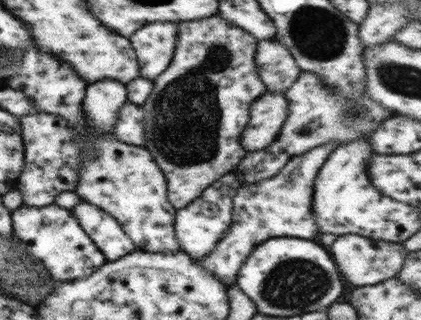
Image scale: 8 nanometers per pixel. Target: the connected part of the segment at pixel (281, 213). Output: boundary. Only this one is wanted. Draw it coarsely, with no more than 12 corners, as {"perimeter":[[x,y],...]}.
{"perimeter":[[337,147],[241,186],[229,230],[194,262],[229,286],[253,248],[321,230],[313,184]]}

